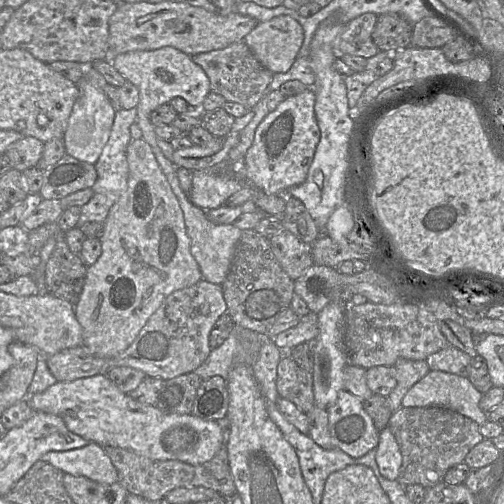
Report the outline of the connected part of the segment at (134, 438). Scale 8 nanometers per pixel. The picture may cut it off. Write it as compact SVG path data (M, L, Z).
M105 374L57 382L45 391L28 395L25 399L34 411L59 416L70 432L89 442L102 447L127 449L152 460L178 460L191 465L201 465L211 460L219 449L226 445L226 433L218 421L203 420L193 414L166 414L155 405L143 404L122 393Z

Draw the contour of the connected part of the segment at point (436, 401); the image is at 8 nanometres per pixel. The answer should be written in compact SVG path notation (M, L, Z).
M430 370L406 393L402 400L402 406L446 408L472 419L481 426L488 420L488 413L480 407L482 396L483 393L475 388L468 377L440 370Z

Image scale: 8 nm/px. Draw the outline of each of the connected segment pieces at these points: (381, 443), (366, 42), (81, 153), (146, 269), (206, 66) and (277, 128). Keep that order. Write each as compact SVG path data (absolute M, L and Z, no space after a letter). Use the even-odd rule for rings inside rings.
M388 426L379 432L376 462L383 477L397 480L402 465L402 454L399 444Z
M364 13L346 23L335 40L335 58L344 54L365 59L375 56L379 49L372 39L372 32L378 20L374 13Z
M90 66L85 67L85 75L77 84L79 95L73 105L63 136L67 155L93 165L97 162L109 139L116 112L103 91L106 84L107 82L100 73Z
M143 139L131 140L126 149L126 158L129 174L125 189L116 203L110 208L108 216L103 223L103 232L99 238L101 242L101 255L94 264L87 267L82 292L77 303L74 305L74 313L83 334L83 342L80 346L84 346L90 353L100 358L111 358L125 351L133 343L140 330L152 314L161 306L166 297L174 291L190 287L203 279L199 265L190 251L190 238L187 234L183 211L150 145Z
M244 41L191 57L207 74L212 92L223 96L229 102L242 104L248 110L252 110L260 101L274 75L261 65Z
M308 87L300 94L286 97L260 122L253 144L238 166L245 184L250 184L266 194L277 195L306 180L320 141L320 129L314 112L315 99L314 89Z

